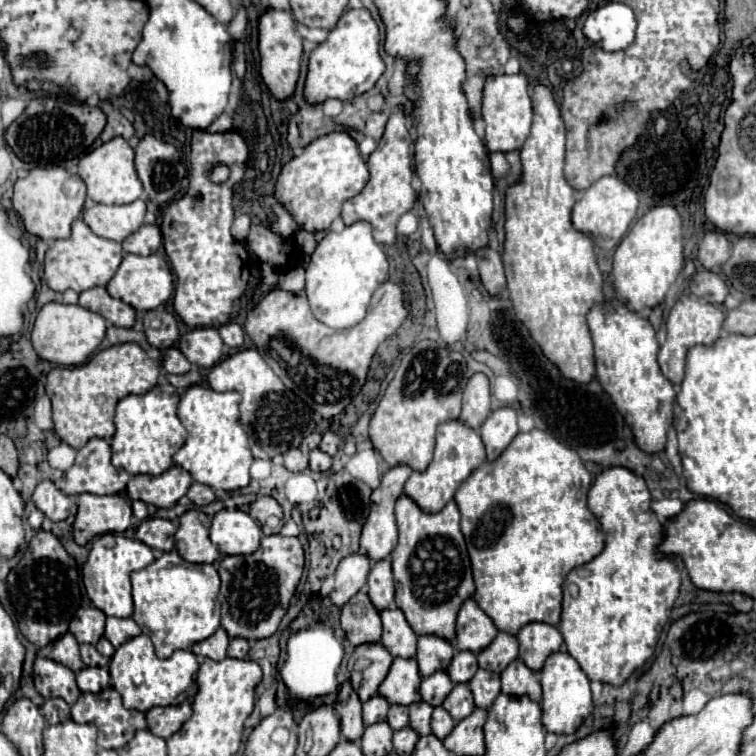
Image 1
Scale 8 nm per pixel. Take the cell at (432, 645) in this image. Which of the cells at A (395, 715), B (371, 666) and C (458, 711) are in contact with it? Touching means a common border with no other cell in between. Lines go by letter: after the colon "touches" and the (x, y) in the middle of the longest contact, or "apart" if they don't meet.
A: apart
B: apart
C: apart

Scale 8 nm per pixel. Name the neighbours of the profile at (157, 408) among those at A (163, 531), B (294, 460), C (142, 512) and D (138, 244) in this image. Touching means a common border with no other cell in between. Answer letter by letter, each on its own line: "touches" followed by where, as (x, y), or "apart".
A: apart
B: apart
C: apart
D: apart

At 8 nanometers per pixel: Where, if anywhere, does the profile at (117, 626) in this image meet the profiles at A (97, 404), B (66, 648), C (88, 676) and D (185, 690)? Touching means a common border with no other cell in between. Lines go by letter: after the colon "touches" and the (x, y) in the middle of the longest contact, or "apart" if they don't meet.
A: apart
B: apart
C: apart
D: touches (129, 639)

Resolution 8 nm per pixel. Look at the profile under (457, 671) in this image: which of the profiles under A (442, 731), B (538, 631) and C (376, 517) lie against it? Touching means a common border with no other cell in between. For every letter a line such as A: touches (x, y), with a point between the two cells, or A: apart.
A: apart
B: apart
C: apart

